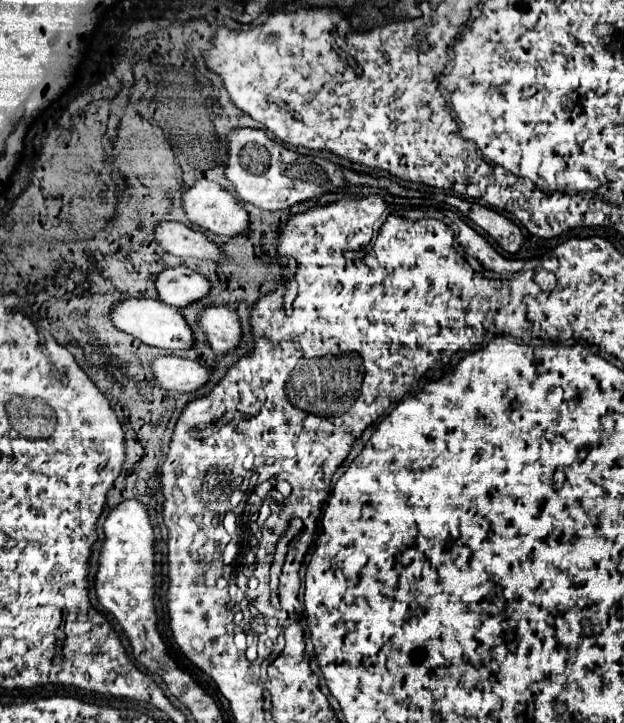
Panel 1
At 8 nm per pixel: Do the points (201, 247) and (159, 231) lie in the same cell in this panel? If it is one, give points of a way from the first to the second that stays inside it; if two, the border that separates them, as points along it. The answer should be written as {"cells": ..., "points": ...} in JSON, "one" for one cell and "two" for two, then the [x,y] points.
{"cells":"one","points":[[196,248]]}

